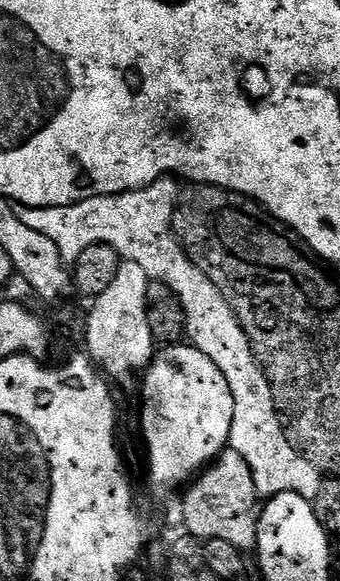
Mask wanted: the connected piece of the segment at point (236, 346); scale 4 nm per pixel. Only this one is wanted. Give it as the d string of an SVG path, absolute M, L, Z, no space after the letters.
M173 176L161 177L153 181L151 185L145 185L142 189L130 189L126 193L113 193L103 197L84 199L75 205L68 207L48 207L47 209L33 209L27 205L17 206L16 212L20 223L32 227L32 231L40 231L40 235L48 235L52 243L60 251L62 260L73 263L84 251L93 245L107 245L118 252L122 261L131 261L144 267L151 282L166 285L182 304L182 310L186 312L186 332L189 344L199 349L228 379L228 387L232 391L234 400L234 422L230 432L229 448L237 453L239 458L250 465L252 479L259 498L269 499L281 492L295 492L296 495L312 499L316 491L320 491L320 483L324 479L316 467L309 465L297 451L288 443L288 439L282 433L282 425L278 422L278 412L274 409L274 396L270 390L270 384L257 361L254 360L254 352L250 350L248 339L240 327L234 312L228 307L224 295L204 274L193 265L174 236L174 209L180 200L179 182Z

